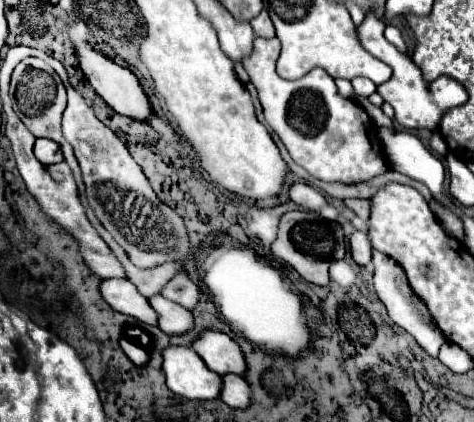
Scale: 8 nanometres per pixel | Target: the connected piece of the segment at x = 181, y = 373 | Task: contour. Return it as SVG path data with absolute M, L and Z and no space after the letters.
M167 346L163 350L163 372L167 376L167 386L173 394L189 400L213 400L221 392L221 380L215 372L207 370L207 364L185 346Z

